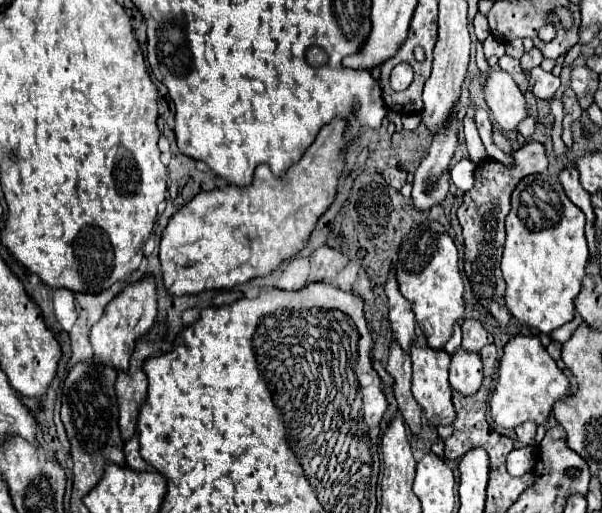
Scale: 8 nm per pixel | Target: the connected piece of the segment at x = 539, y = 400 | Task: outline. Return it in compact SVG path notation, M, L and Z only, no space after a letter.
M517 335L513 337L505 349L499 363L499 375L495 383L495 391L489 399L491 417L495 425L505 429L515 429L525 421L533 421L537 425L545 423L553 413L553 405L571 397L569 393L569 379L551 359L547 349L541 345L537 337Z

